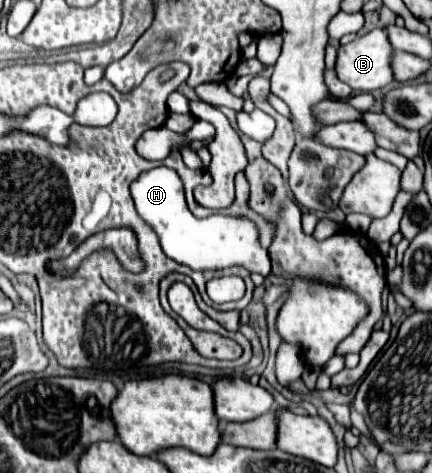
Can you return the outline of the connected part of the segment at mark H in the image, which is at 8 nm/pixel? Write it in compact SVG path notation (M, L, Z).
M166 166L148 170L148 172L140 174L140 178L136 182L132 182L130 190L132 190L134 202L136 202L138 214L158 232L162 250L166 252L166 256L170 256L178 264L190 266L192 270L222 270L222 268L230 268L230 266L242 266L248 272L256 272L262 276L270 274L270 256L268 256L268 250L264 250L260 246L256 224L246 216L222 216L222 214L212 214L208 218L192 216L192 212L186 206L186 200L184 200L182 180L178 178L178 174L174 170L170 170Z

